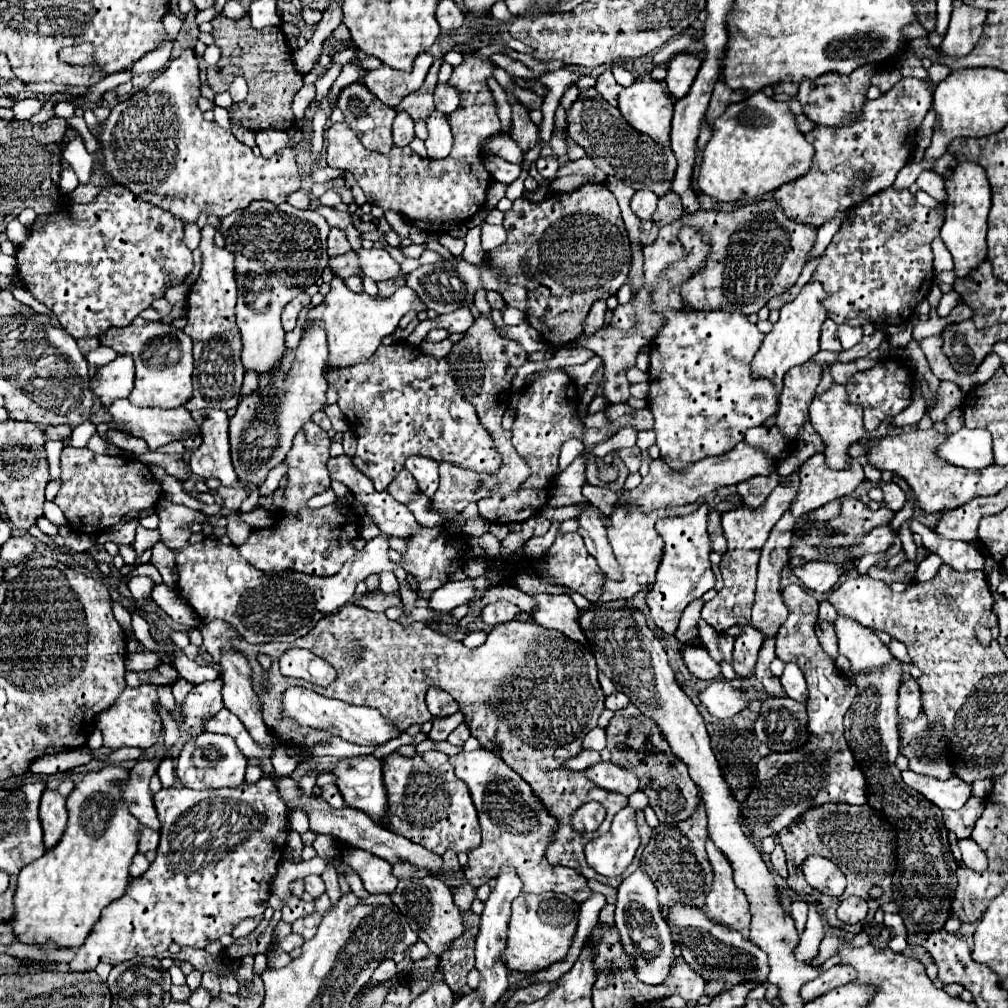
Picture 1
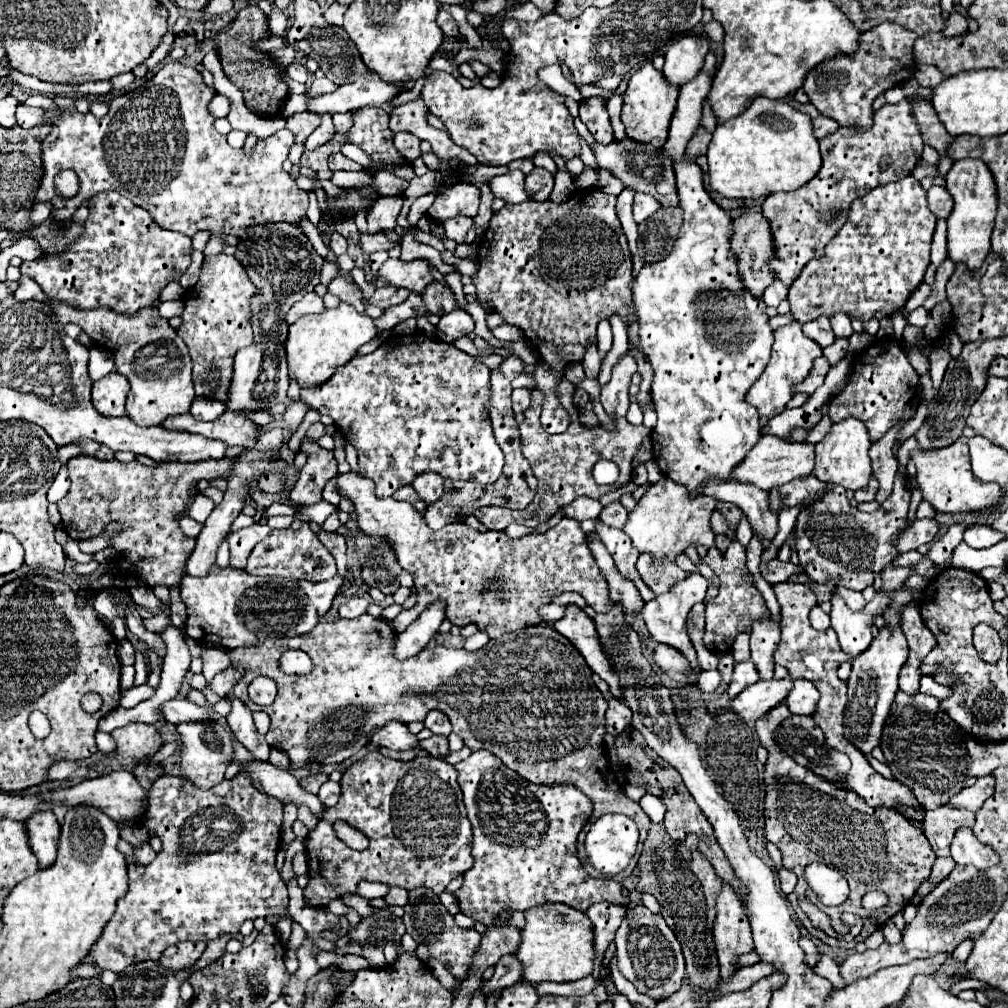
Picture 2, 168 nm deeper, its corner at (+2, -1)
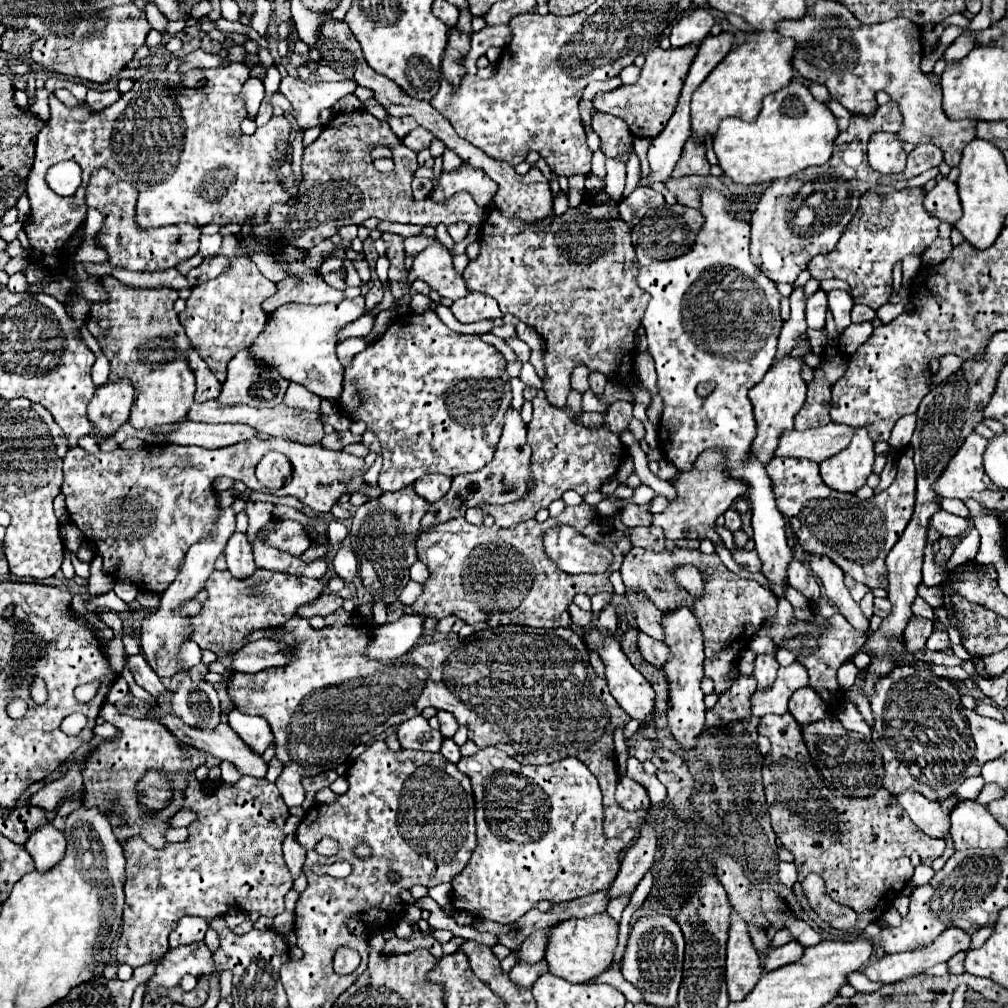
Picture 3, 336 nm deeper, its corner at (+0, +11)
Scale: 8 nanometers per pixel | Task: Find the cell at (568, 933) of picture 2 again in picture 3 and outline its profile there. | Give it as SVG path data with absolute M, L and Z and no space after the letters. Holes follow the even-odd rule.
M606 912L554 924L548 932L548 944L544 956L548 962L548 972L572 984L590 980L612 964L616 942L618 942L618 924Z

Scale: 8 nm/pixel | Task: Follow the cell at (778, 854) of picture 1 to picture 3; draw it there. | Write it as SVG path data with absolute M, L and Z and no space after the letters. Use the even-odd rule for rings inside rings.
M780 862L778 864L778 876L786 888L792 888L796 882L796 866L792 862Z

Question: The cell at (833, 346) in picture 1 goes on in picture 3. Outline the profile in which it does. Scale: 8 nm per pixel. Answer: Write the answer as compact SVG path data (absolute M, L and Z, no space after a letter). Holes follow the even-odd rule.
M818 290L816 294L812 294L806 302L806 322L808 328L814 330L822 330L824 328L824 318L828 312L828 302L826 302L826 292Z

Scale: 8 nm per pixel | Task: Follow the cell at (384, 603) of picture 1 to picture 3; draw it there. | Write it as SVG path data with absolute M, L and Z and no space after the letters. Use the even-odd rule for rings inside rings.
M322 594L318 600L314 600L312 604L306 604L298 610L298 616L306 616L306 618L312 618L314 614L318 616L324 616L324 614L330 614L330 612L336 612L338 608L342 608L344 604L344 598L338 596L338 594Z

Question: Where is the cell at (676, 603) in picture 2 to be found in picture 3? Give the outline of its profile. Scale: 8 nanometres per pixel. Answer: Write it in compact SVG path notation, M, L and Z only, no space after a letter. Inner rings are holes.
M680 606L676 610L662 612L662 628L666 634L666 644L670 646L670 660L664 666L666 680L670 682L670 704L668 704L668 720L672 736L678 740L682 748L694 748L700 730L704 728L704 692L700 682L704 678L704 650L702 650L702 632L696 624L694 614Z

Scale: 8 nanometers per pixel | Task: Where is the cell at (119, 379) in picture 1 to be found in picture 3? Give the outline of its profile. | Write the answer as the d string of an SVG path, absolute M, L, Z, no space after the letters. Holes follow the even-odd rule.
M124 378L96 386L88 404L88 416L96 424L94 430L98 430L100 436L112 436L128 420L132 400L134 388Z

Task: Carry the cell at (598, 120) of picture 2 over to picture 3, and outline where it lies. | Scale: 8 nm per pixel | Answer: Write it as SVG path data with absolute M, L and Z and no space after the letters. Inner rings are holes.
M600 110L592 112L592 128L600 136L600 150L610 158L618 158L632 142L628 124Z

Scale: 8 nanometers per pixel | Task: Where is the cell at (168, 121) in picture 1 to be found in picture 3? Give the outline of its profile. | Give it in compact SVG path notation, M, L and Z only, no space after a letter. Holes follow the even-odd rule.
M228 64L222 68L204 68L204 86L200 88L180 88L184 72L154 70L148 72L142 80L136 80L132 90L120 96L120 100L100 112L92 112L88 102L78 106L66 106L56 96L50 98L50 120L44 124L36 140L36 160L28 176L26 194L32 204L30 218L24 224L24 232L32 244L32 260L42 268L54 268L58 256L62 254L64 242L78 230L86 220L86 184L96 168L108 168L116 176L130 176L130 182L140 192L136 220L142 228L146 226L166 226L188 222L192 226L204 224L240 224L252 216L252 226L264 224L272 204L288 204L292 194L286 192L278 178L278 168L274 166L280 160L274 160L274 154L282 156L278 150L278 140L288 142L292 126L286 116L272 116L270 122L262 128L256 128L252 136L240 132L240 122L246 116L246 108L238 98L242 84L250 76L246 64ZM62 160L72 160L82 166L82 186L74 196L62 198L56 196L46 184L46 172L52 164Z

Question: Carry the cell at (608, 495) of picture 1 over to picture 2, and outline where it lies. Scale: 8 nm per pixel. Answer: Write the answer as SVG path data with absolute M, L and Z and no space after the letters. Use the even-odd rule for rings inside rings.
M614 502L614 504L606 506L606 508L602 508L600 520L604 524L612 526L612 528L620 528L622 530L624 524L626 524L626 520L628 520L628 510L620 502Z

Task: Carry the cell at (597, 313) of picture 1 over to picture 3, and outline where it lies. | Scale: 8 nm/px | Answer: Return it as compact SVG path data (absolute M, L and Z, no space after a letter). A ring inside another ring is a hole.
M590 372L590 376L588 376L588 382L590 382L590 390L592 390L596 396L600 396L600 394L604 392L606 380L608 380L608 378L606 378L602 372Z

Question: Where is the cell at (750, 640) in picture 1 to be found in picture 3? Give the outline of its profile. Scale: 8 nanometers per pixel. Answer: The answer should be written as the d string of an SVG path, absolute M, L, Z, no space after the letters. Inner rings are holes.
M740 674L736 682L720 696L714 708L706 710L706 728L718 728L734 720L746 720L750 716L750 696L756 690L756 678Z

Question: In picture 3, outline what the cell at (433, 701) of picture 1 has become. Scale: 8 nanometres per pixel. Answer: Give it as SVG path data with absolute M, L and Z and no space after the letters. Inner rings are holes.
M440 710L440 712L436 714L436 718L440 720L440 732L442 732L444 736L452 738L454 732L458 730L458 722L456 722L456 718L454 718L450 712L444 712L444 710Z

